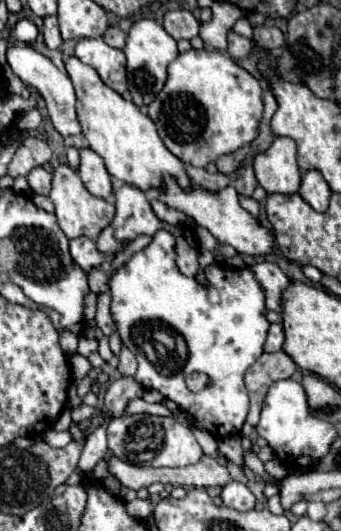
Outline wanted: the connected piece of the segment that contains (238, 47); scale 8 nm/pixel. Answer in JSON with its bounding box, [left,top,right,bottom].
[229,30,251,58]

